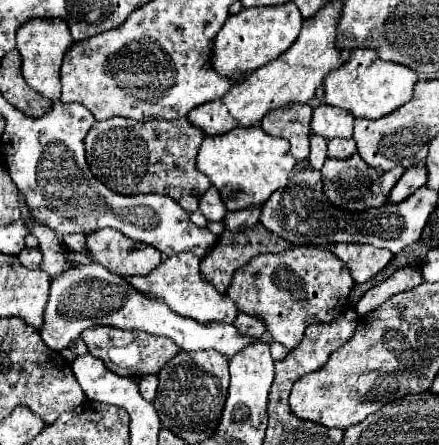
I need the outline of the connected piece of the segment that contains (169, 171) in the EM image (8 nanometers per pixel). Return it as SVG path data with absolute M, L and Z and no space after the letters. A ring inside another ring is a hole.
M109 117L105 121L95 121L85 137L87 163L91 173L115 193L165 193L181 203L187 213L199 209L209 221L223 221L227 209L221 201L221 195L211 187L209 177L195 169L195 155L203 137L205 133L201 133L201 129L195 125L189 125L187 117L171 121L133 121L123 117Z

